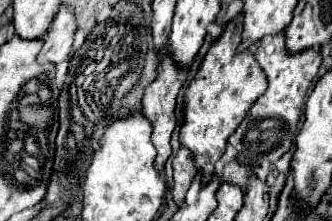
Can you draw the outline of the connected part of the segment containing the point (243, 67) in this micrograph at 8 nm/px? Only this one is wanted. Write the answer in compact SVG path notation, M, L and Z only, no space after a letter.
M241 16L227 24L227 30L217 42L213 42L195 78L185 90L185 120L179 132L179 140L185 148L191 150L203 182L209 182L213 178L213 166L223 156L227 138L241 124L249 106L267 90L265 74L255 62L253 52L247 50L243 54L237 54L237 46L241 42L241 28Z

